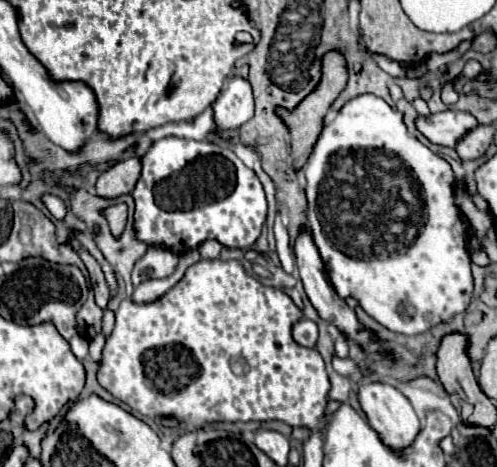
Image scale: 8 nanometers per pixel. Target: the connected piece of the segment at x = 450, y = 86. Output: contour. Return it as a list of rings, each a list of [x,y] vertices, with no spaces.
[[[455,79],[453,81],[447,81],[443,85],[443,89],[441,89],[441,101],[445,105],[453,105],[453,103],[457,103],[457,99],[459,99],[459,93],[455,91]]]

